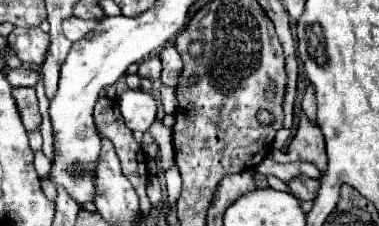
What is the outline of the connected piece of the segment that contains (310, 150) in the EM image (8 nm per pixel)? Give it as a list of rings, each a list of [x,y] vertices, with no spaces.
[[[305,114],[299,120],[299,128],[297,128],[295,138],[289,144],[287,156],[291,162],[301,160],[301,162],[315,164],[321,170],[321,174],[323,174],[323,170],[327,170],[327,154],[325,154],[323,134],[321,134],[319,126],[311,124],[307,120]]]

